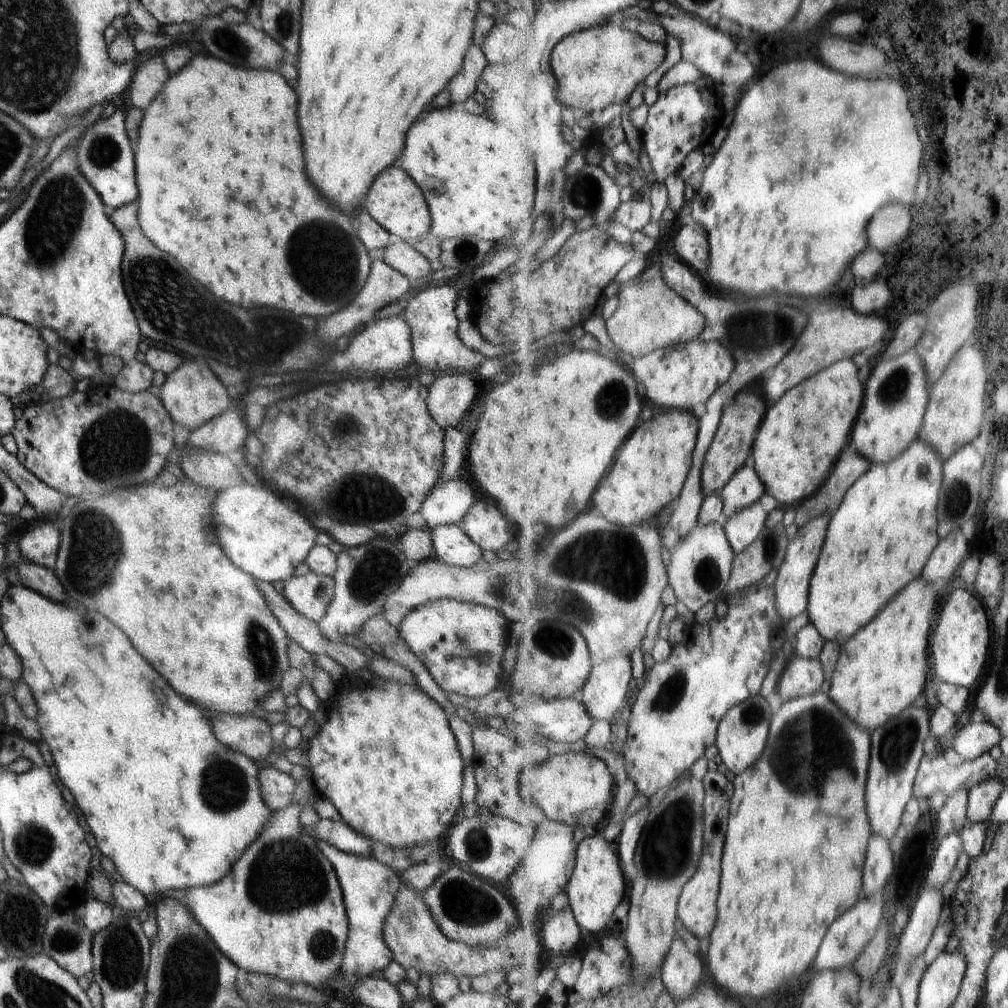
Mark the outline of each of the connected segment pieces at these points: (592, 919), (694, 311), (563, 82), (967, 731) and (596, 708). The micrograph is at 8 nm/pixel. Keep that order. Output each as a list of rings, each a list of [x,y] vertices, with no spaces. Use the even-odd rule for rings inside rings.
[[[595,834],[586,837],[579,844],[575,875],[565,897],[565,903],[573,908],[580,926],[588,928],[590,932],[604,932],[608,928],[616,908],[622,904],[628,890],[628,882],[620,858],[610,848],[608,841]]]
[[[663,274],[641,284],[625,283],[618,296],[619,307],[607,320],[607,328],[616,348],[632,356],[648,356],[660,348],[696,340],[707,329],[706,316],[694,304],[682,298]]]
[[[610,23],[567,36],[553,53],[560,100],[572,109],[583,108],[586,113],[606,110],[612,104],[628,104],[632,93],[643,89],[646,78],[658,70],[666,56],[668,46],[664,42],[652,42],[636,30]]]
[[[985,720],[968,723],[963,730],[959,730],[958,736],[954,739],[955,750],[962,755],[964,761],[973,761],[998,746],[1002,742],[1002,738],[1002,730],[996,724],[992,724],[992,722]]]
[[[624,656],[608,658],[608,660],[602,660],[598,666],[594,666],[592,676],[583,688],[583,703],[586,704],[588,710],[591,710],[594,722],[606,720],[610,723],[614,714],[619,714],[626,705],[626,700],[633,696],[636,688],[632,659],[624,658]]]

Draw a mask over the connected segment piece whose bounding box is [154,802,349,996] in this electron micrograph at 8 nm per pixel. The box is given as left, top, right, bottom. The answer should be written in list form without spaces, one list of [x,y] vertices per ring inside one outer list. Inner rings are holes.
[[[296,802],[282,810],[275,810],[262,834],[246,848],[242,858],[234,862],[222,880],[210,886],[157,893],[154,903],[167,898],[184,904],[198,926],[202,926],[204,932],[212,938],[220,954],[224,954],[238,968],[252,974],[274,976],[286,982],[302,982],[334,996],[330,984],[342,966],[349,918],[336,871],[318,848],[317,840],[302,830],[300,812],[302,804]]]

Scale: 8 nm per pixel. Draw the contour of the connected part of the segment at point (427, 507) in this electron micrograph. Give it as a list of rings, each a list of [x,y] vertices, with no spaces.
[[[440,476],[422,503],[420,514],[430,529],[457,525],[475,501],[470,485],[463,478]]]

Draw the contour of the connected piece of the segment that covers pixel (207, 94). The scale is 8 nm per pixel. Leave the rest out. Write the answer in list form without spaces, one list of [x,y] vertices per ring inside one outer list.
[[[208,54],[192,56],[192,60],[182,70],[178,70],[166,80],[160,94],[156,94],[150,106],[143,110],[138,140],[134,148],[134,160],[136,160],[136,182],[140,190],[137,215],[144,236],[148,236],[160,250],[174,256],[198,282],[202,282],[218,298],[240,308],[272,306],[280,310],[290,310],[294,314],[308,314],[312,318],[324,320],[344,310],[364,288],[372,270],[372,259],[362,242],[352,244],[358,240],[354,236],[354,226],[350,218],[334,210],[328,210],[328,206],[320,200],[312,184],[308,184],[308,178],[304,174],[300,130],[296,124],[296,94],[278,72],[256,70],[256,68],[234,68]]]

